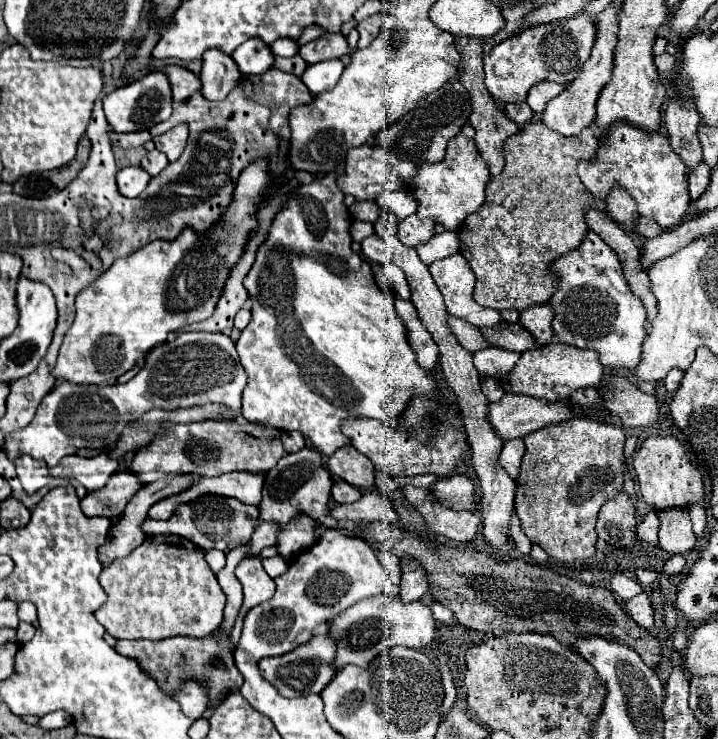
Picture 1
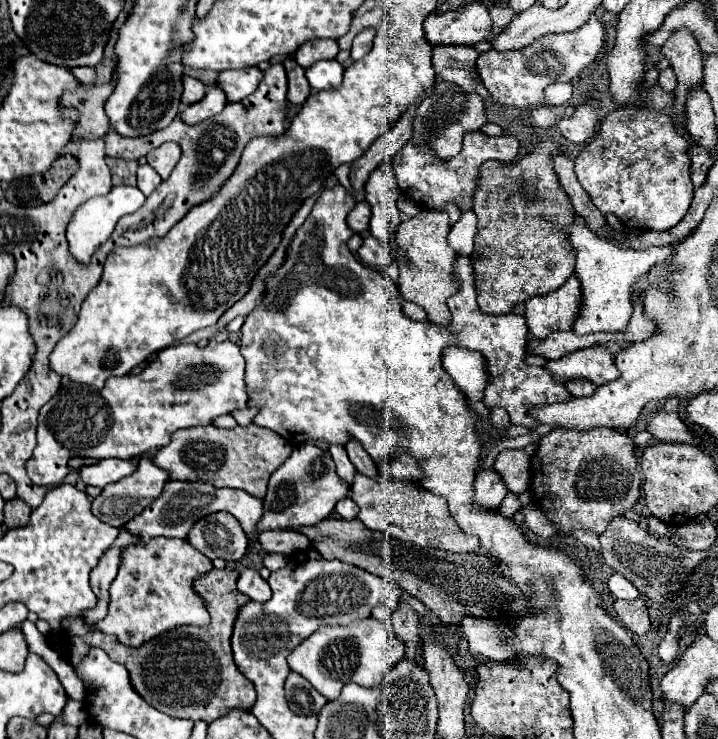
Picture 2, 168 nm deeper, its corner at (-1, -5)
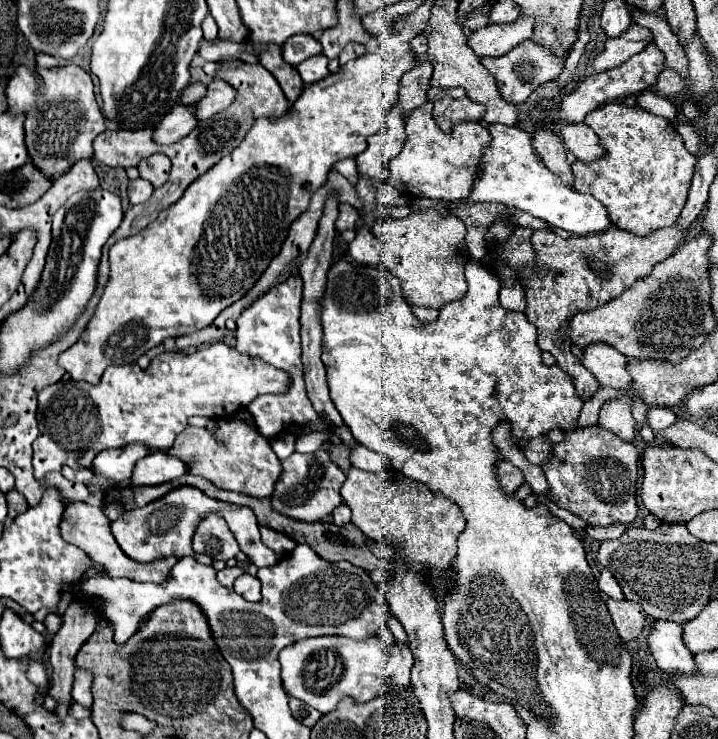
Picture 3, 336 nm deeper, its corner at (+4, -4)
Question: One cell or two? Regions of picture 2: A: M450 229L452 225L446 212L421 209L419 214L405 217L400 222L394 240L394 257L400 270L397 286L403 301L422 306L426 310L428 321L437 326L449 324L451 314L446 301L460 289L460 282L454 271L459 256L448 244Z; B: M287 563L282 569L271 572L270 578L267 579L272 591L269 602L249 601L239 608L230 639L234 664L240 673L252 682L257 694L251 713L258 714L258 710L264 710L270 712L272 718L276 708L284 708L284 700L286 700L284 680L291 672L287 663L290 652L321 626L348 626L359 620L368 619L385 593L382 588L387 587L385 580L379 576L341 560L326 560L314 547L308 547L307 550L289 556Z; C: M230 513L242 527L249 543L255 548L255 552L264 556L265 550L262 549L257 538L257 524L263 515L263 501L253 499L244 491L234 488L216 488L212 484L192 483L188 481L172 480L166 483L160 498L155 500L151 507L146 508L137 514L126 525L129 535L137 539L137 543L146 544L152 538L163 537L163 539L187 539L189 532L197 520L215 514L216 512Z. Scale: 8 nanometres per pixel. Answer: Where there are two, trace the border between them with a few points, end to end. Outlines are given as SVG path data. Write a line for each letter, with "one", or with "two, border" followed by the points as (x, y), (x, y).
A: one
B: one
C: one

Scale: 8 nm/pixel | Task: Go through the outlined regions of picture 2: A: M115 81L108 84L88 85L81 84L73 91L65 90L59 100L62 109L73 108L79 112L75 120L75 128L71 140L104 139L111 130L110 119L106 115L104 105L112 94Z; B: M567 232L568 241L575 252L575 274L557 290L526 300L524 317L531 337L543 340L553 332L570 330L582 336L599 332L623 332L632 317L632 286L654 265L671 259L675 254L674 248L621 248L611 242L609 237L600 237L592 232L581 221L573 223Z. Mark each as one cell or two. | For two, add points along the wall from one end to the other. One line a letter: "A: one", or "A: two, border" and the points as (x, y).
A: one
B: two, border (575, 273), (580, 283), (582, 300), (580, 302), (580, 311), (573, 321), (572, 329)

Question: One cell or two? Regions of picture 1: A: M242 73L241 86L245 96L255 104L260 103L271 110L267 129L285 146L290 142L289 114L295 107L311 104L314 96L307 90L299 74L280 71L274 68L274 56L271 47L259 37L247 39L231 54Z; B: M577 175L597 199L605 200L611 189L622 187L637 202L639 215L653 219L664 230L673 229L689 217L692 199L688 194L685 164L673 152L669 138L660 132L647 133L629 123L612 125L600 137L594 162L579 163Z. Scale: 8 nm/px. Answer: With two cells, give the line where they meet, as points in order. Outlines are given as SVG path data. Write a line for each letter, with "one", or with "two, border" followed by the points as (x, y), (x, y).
A: two, border (273, 68), (271, 67), (259, 74), (249, 74), (243, 77)
B: one

